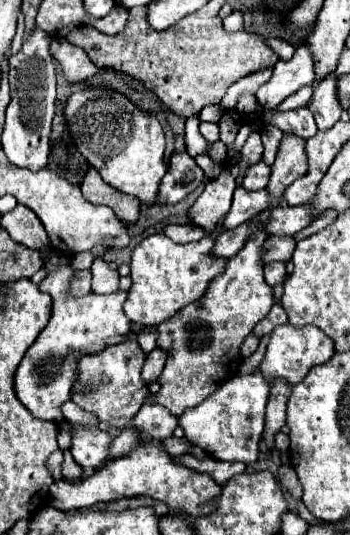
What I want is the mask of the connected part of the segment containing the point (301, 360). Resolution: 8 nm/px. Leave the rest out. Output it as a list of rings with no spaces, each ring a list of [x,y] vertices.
[[[280,324],[272,330],[270,334],[270,342],[264,354],[264,360],[260,364],[260,374],[264,376],[264,380],[268,382],[268,386],[274,386],[274,380],[286,380],[288,386],[296,386],[304,380],[304,376],[308,374],[308,370],[312,366],[324,364],[334,356],[334,342],[332,338],[328,338],[320,328],[316,326],[292,326],[292,324]]]

